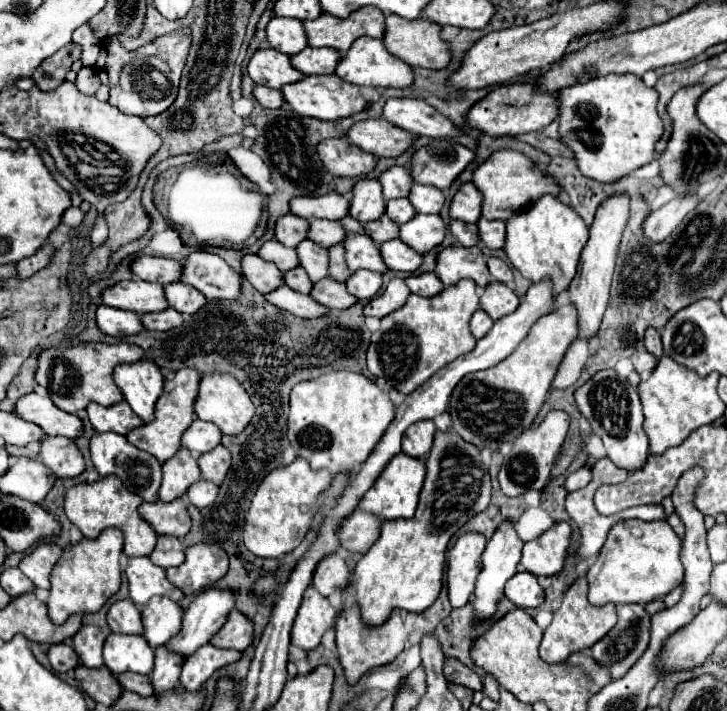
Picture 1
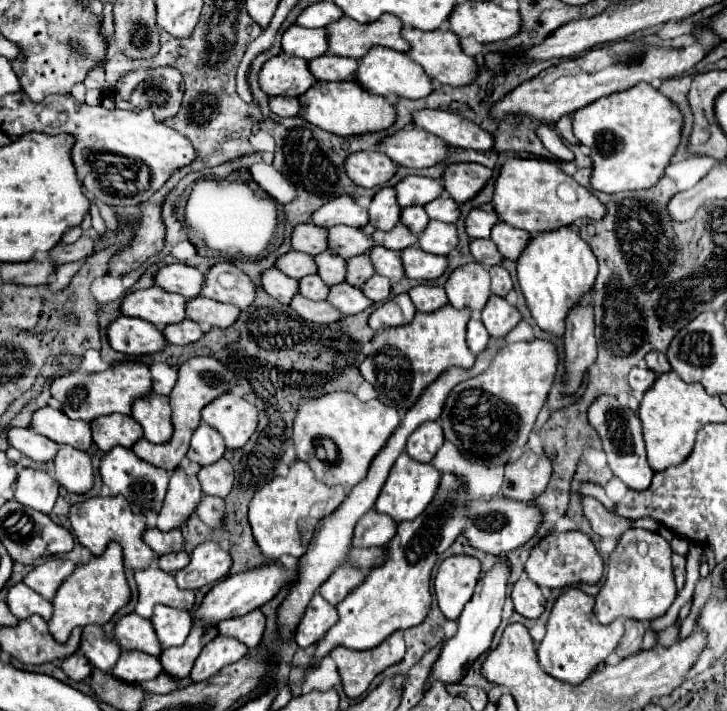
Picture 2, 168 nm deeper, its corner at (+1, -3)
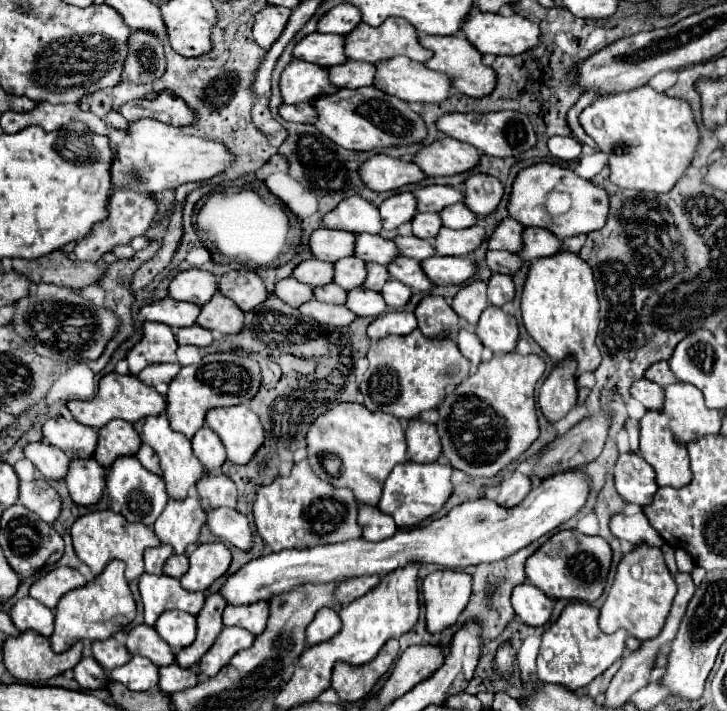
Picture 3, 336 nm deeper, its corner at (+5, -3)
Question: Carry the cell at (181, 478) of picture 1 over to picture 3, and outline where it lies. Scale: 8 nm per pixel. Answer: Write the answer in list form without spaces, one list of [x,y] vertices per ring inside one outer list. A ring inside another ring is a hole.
[[[196,498],[168,500],[162,516],[154,522],[154,534],[160,542],[172,544],[176,554],[184,554],[184,550],[196,542],[204,522],[206,514]]]

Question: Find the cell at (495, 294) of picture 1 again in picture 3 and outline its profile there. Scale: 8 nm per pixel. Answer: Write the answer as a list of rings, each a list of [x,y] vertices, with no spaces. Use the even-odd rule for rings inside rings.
[[[488,306],[476,326],[476,334],[492,352],[512,352],[518,340],[516,318],[498,306]]]

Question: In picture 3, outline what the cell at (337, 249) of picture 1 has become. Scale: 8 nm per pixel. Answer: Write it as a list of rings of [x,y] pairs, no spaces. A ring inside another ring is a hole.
[[[366,262],[366,280],[364,280],[364,288],[370,288],[370,290],[378,290],[382,288],[382,284],[390,278],[386,266],[382,264],[370,264]]]

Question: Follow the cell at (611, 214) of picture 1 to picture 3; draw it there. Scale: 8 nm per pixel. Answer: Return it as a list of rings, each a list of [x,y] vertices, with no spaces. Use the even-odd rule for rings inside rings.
[[[566,356],[562,364],[554,366],[554,370],[540,388],[538,404],[550,422],[564,418],[576,404],[578,398],[576,366],[578,364],[574,364],[574,356]]]

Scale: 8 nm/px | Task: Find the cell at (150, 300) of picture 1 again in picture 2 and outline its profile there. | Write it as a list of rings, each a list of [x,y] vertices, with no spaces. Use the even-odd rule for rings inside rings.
[[[152,286],[148,290],[128,294],[122,302],[122,314],[136,316],[164,328],[186,318],[186,298],[178,294],[166,294],[162,288]]]

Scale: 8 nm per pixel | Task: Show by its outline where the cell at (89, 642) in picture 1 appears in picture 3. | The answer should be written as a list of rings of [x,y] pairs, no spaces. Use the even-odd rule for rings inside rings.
[[[116,638],[108,640],[94,640],[92,642],[92,658],[104,668],[112,670],[130,660],[130,652],[126,650],[124,644],[120,644]]]

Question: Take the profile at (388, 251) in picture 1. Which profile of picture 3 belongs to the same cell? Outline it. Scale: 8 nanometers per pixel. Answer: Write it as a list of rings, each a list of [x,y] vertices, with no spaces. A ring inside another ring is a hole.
[[[432,256],[422,260],[424,274],[434,286],[448,286],[448,284],[462,284],[474,276],[476,266],[474,258],[470,256]]]

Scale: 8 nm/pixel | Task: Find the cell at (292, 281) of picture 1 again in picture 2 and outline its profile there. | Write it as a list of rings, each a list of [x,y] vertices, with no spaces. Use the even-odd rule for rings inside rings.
[[[306,276],[302,282],[300,282],[300,294],[310,298],[310,300],[326,300],[328,298],[328,292],[330,292],[330,286],[322,282],[320,276]]]

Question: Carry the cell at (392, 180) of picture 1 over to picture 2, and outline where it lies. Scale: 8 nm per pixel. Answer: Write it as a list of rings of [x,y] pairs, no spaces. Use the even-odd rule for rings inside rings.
[[[408,176],[396,184],[398,204],[402,208],[408,206],[426,206],[428,202],[446,194],[440,180],[424,178],[424,176]]]

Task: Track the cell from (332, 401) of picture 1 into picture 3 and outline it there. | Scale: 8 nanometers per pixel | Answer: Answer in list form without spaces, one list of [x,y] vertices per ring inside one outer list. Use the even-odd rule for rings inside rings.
[[[334,404],[330,410],[320,414],[306,432],[306,450],[308,450],[308,462],[316,476],[330,482],[336,488],[350,488],[354,496],[364,502],[376,506],[380,500],[380,492],[384,486],[384,480],[392,472],[392,468],[400,462],[406,462],[406,442],[404,442],[404,430],[400,426],[400,420],[386,414],[386,412],[370,412],[362,404]],[[320,454],[334,454],[340,458],[340,474],[330,476],[318,456]]]

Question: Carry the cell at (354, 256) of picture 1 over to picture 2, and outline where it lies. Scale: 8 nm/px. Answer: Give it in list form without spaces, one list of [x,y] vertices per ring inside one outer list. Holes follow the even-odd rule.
[[[374,246],[374,250],[370,250],[370,258],[374,260],[374,268],[378,274],[390,278],[392,282],[404,278],[404,266],[398,252],[388,250],[384,246]]]

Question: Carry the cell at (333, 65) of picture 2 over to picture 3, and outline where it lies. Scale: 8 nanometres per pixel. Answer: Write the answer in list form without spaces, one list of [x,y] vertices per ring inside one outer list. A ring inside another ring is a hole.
[[[346,60],[346,64],[336,64],[334,68],[326,68],[330,72],[330,82],[338,88],[362,88],[372,86],[374,80],[374,64]]]

